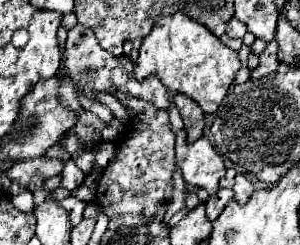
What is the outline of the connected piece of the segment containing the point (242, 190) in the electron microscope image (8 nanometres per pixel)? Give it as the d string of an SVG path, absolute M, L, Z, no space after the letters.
M236 174L234 176L234 188L232 190L236 192L238 204L246 204L250 200L252 192L254 192L254 186L252 186L252 182L244 174Z

